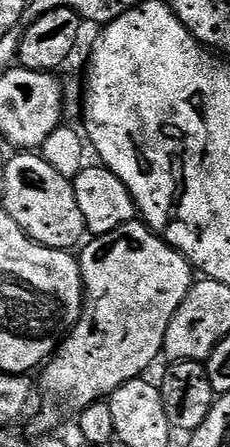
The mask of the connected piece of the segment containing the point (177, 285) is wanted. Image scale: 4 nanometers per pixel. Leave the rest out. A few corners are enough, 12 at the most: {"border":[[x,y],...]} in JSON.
{"border":[[138,219],[81,246],[82,314],[46,362],[54,431],[141,378],[196,281]]}

